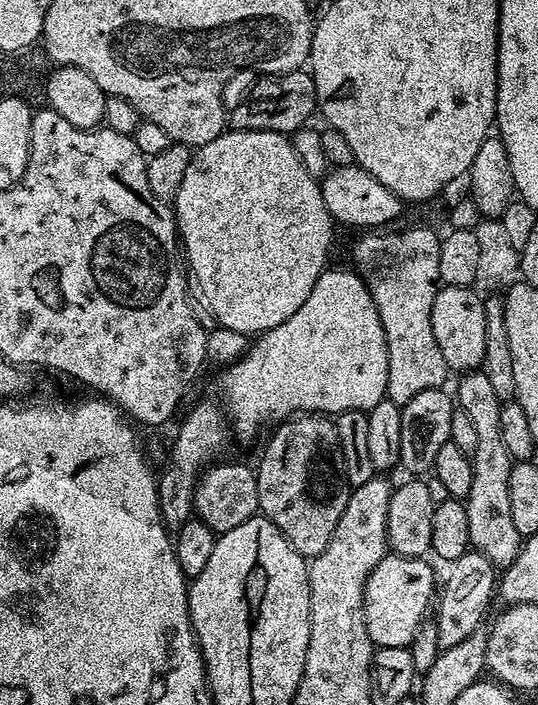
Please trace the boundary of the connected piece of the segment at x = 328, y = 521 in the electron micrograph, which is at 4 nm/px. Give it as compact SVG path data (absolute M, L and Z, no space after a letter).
M297 414L291 420L285 420L280 428L268 440L264 448L264 457L256 468L258 482L258 502L260 512L290 542L294 550L305 558L322 554L332 541L334 526L338 526L338 518L342 518L342 510L346 510L346 502L350 485L344 476L344 463L338 446L338 430L335 423L324 414Z

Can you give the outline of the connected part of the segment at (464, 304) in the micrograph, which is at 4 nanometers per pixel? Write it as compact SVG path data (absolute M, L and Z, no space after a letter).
M444 286L434 298L430 314L430 326L434 326L434 342L442 350L446 366L456 374L475 372L484 363L486 354L486 310L485 297L476 293L475 287L459 288Z

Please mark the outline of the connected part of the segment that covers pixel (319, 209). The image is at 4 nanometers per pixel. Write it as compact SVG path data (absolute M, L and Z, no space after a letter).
M225 130L225 131L224 131L224 133L223 133L223 134L221 134L221 135L220 135L220 136L219 136L219 137L218 137L218 138L214 138L214 142L206 142L206 143L205 143L205 144L203 144L203 146L201 146L201 148L197 148L197 149L195 149L195 151L193 151L193 153L192 153L192 161L191 161L191 162L190 162L190 166L186 166L186 178L182 178L182 186L178 186L178 194L177 194L177 195L176 195L176 198L175 198L175 201L174 201L174 215L175 215L175 218L176 218L176 231L177 231L177 233L178 233L178 240L179 240L179 243L180 243L180 244L181 244L181 245L182 245L182 252L183 252L183 255L184 255L184 252L185 252L185 254L186 254L186 255L188 255L188 264L189 264L189 265L188 265L188 264L187 264L187 267L188 267L188 268L189 268L189 269L190 269L190 272L191 272L191 268L190 268L190 267L192 267L192 272L193 272L193 274L194 274L194 275L196 275L196 284L197 284L197 286L198 286L198 287L200 287L200 292L201 292L201 294L202 294L202 295L204 295L204 296L201 296L201 297L202 297L202 300L203 300L203 303L205 303L205 304L207 304L207 306L208 306L208 309L209 309L209 310L211 310L211 311L212 311L212 312L213 312L213 313L214 313L214 315L215 315L215 316L216 316L216 322L217 322L217 325L219 325L219 327L221 327L221 328L229 328L229 329L230 329L230 330L236 330L236 331L238 331L238 332L242 332L242 333L245 333L245 334L259 334L259 333L262 333L262 332L269 332L269 331L270 331L270 330L271 330L271 329L272 329L272 328L273 328L273 327L274 327L274 326L278 326L278 325L279 325L279 324L281 324L281 323L282 323L282 322L286 322L286 321L287 321L287 320L288 320L288 319L289 319L289 318L290 318L290 314L294 314L294 310L298 310L298 306L302 306L302 302L306 302L306 298L310 298L310 290L314 290L314 282L318 282L318 278L319 278L319 277L320 277L320 276L321 276L321 275L322 275L322 273L323 273L323 272L325 272L325 271L326 271L326 265L327 265L327 264L328 264L328 263L329 263L329 261L328 261L328 262L327 262L327 260L328 260L328 247L330 247L330 246L331 246L331 244L332 244L332 228L333 228L333 229L334 229L334 221L333 221L333 218L332 218L332 216L331 216L331 215L330 215L330 214L329 214L329 212L328 212L328 211L327 211L327 210L326 210L326 202L322 202L322 190L321 190L321 189L320 189L320 180L319 180L319 179L317 179L317 177L316 177L316 176L315 176L315 175L313 175L313 173L312 173L312 172L311 172L311 171L310 171L310 168L309 168L309 172L310 172L310 173L308 173L308 168L307 168L307 166L306 166L306 165L304 165L304 164L303 164L303 162L302 162L302 161L300 161L300 156L299 156L299 154L298 154L298 153L296 153L296 148L295 148L295 147L296 147L296 148L297 148L297 145L296 145L296 144L295 144L295 143L293 143L293 141L292 141L292 140L291 140L291 139L289 139L289 137L288 137L288 136L287 136L287 135L285 135L285 133L283 133L283 132L267 132L267 131L266 131L266 130L242 130L242 131L241 131L241 132L237 132L237 131L235 131L235 130Z

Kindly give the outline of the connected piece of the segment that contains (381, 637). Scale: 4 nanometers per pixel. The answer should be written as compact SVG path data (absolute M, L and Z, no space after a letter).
M385 554L369 574L364 587L364 617L366 630L376 648L409 647L421 624L425 623L427 616L424 615L427 612L429 615L438 588L438 580L436 584L436 576L428 562L419 556Z

